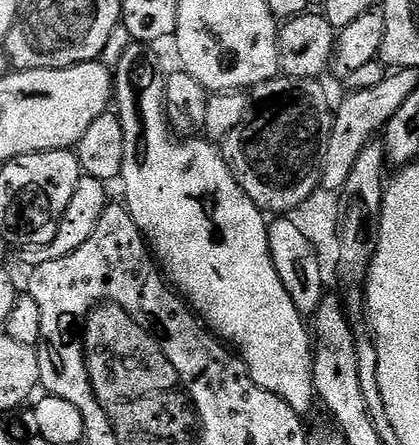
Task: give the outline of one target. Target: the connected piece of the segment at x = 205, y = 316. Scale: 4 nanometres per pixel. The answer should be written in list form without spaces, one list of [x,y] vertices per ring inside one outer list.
[[[133,43],[129,45],[126,55],[114,67],[114,109],[122,123],[122,139],[124,140],[124,150],[122,151],[122,171],[119,180],[124,181],[124,197],[130,215],[134,223],[138,223],[140,232],[144,234],[144,240],[148,242],[148,248],[154,254],[159,268],[162,270],[167,282],[184,298],[185,302],[194,310],[201,322],[221,342],[227,343],[238,354],[248,373],[266,391],[278,395],[287,403],[295,413],[307,415],[312,409],[312,401],[317,400],[316,388],[312,382],[312,354],[314,352],[314,341],[310,336],[309,326],[306,324],[306,317],[299,313],[294,302],[286,293],[286,288],[282,285],[282,280],[278,277],[272,262],[271,255],[268,253],[268,226],[269,222],[264,221],[265,214],[238,187],[238,183],[232,177],[232,172],[228,170],[228,165],[224,162],[223,152],[213,142],[207,139],[177,139],[171,127],[168,126],[168,120],[164,114],[164,82],[158,79],[158,72],[155,64],[148,63],[144,65],[146,58],[146,49],[143,44]]]

